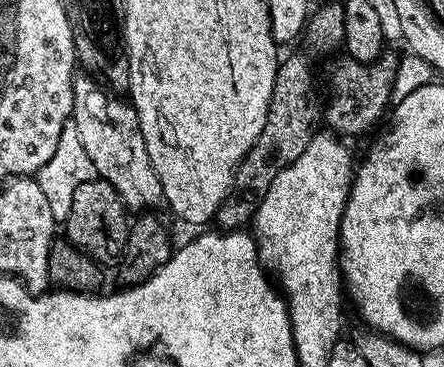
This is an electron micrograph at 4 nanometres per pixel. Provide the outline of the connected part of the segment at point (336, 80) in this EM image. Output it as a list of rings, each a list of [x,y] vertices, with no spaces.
[[[383,55],[377,61],[373,61],[371,65],[362,65],[359,61],[353,61],[350,57],[343,56],[342,61],[338,61],[334,65],[334,70],[330,73],[330,105],[325,106],[324,121],[326,121],[331,130],[335,134],[341,135],[343,138],[358,137],[361,133],[366,133],[378,120],[382,117],[382,112],[391,104],[394,97],[394,76],[398,70],[399,58]]]

